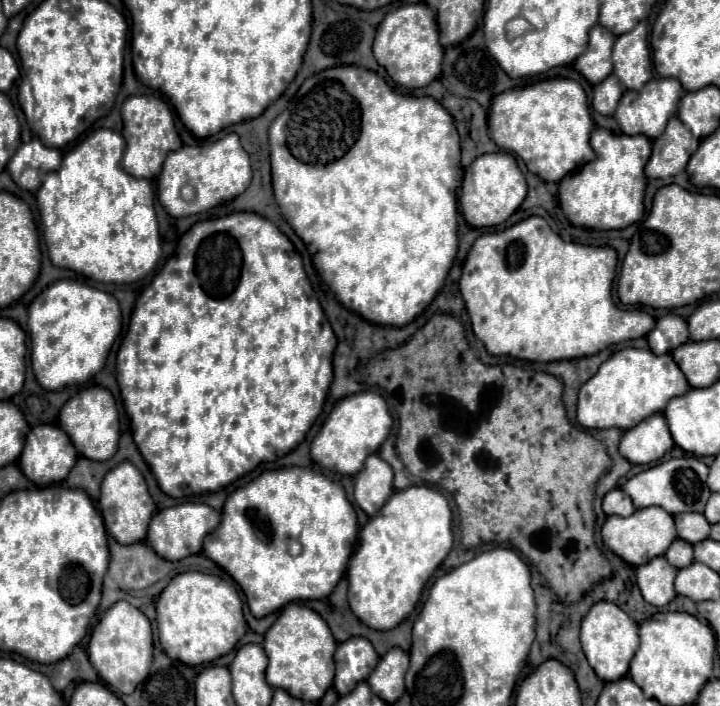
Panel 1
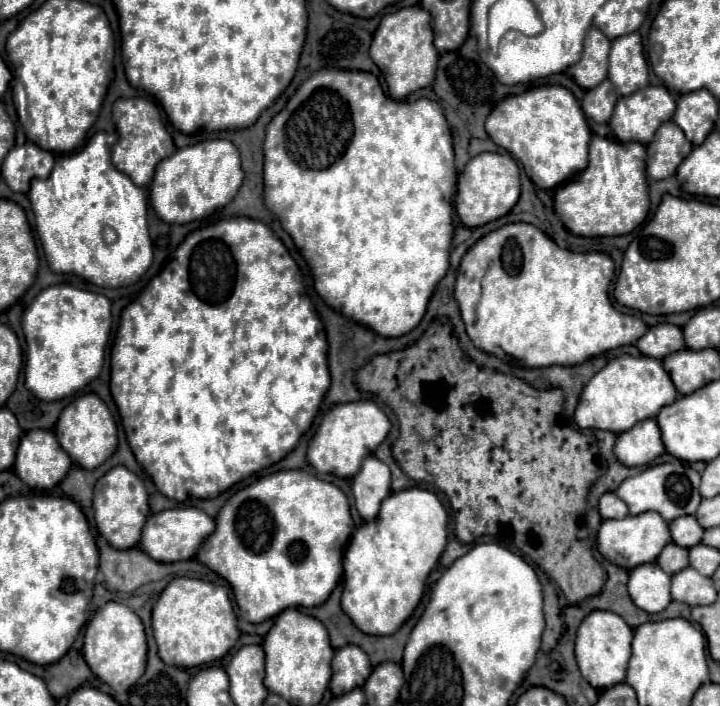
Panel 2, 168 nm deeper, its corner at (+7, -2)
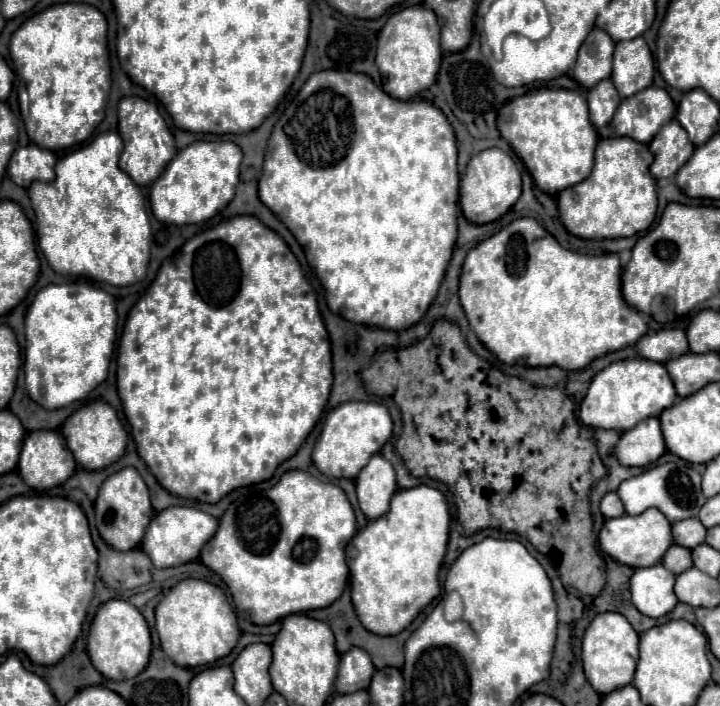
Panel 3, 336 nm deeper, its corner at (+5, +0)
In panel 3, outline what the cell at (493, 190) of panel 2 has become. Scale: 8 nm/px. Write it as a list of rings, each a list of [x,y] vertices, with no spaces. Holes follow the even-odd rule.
[[[484,149],[468,163],[464,177],[460,179],[460,207],[468,221],[490,223],[500,219],[520,197],[520,171],[514,159],[502,149]]]

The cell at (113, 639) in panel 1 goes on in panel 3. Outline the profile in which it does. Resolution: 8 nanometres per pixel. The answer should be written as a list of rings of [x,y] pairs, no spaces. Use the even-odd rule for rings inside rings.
[[[112,599],[100,605],[88,633],[88,643],[86,643],[88,655],[92,665],[112,681],[124,681],[132,679],[138,673],[144,671],[150,651],[152,651],[152,641],[150,641],[150,629],[142,613],[130,605],[128,601],[122,599]]]

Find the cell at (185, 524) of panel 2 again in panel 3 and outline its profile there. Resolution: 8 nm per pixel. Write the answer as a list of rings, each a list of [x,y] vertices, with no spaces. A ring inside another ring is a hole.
[[[168,507],[164,511],[156,513],[150,521],[142,541],[142,549],[154,563],[154,567],[164,569],[164,567],[176,567],[184,565],[188,561],[198,559],[202,545],[206,545],[212,537],[214,531],[218,529],[218,519],[212,515],[194,509],[194,507]]]

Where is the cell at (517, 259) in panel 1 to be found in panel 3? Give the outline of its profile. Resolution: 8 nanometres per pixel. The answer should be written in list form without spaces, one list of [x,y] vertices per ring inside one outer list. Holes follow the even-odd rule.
[[[522,217],[522,219],[516,219],[512,221],[508,227],[504,227],[500,233],[492,235],[490,239],[478,243],[472,251],[468,251],[466,259],[464,259],[464,267],[462,267],[462,275],[460,275],[460,303],[466,311],[466,317],[468,317],[468,323],[470,323],[470,329],[478,335],[478,339],[502,361],[502,363],[526,363],[528,367],[552,367],[552,365],[558,365],[562,369],[582,369],[586,367],[590,361],[606,355],[606,353],[612,353],[612,351],[618,351],[618,349],[624,349],[628,345],[634,345],[646,331],[648,331],[648,325],[644,321],[644,317],[632,309],[630,305],[626,305],[626,301],[622,299],[622,291],[620,291],[620,259],[616,255],[580,255],[580,253],[574,253],[574,251],[568,251],[564,249],[560,243],[556,245],[556,239],[536,221],[536,219],[530,219],[530,217]]]

